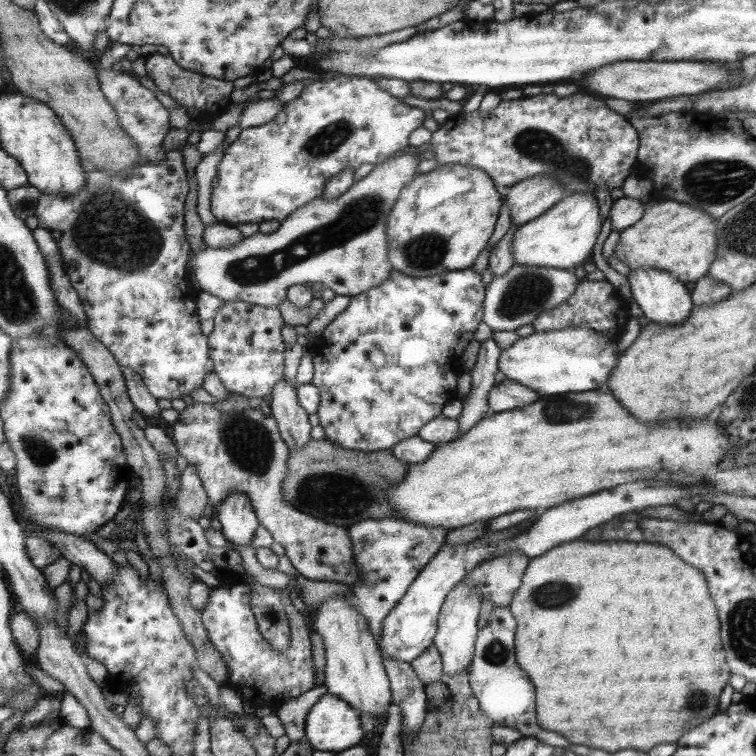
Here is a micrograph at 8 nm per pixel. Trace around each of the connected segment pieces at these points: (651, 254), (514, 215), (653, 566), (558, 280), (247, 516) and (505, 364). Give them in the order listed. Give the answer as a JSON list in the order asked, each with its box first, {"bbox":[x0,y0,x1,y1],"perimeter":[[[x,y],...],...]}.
[{"bbox":[614,200,717,282],"perimeter":[[[675,200],[644,202],[645,210],[641,218],[624,228],[619,232],[619,239],[615,244],[614,253],[617,258],[627,266],[630,270],[636,268],[657,268],[657,270],[665,270],[671,272],[673,276],[677,276],[679,281],[696,282],[706,275],[710,270],[711,263],[715,260],[715,249],[717,249],[717,227],[716,219],[711,218],[707,212],[697,208],[691,208],[685,204],[681,204]]]},{"bbox":[505,175,565,227],"perimeter":[[[538,175],[521,180],[509,187],[509,193],[505,197],[505,204],[511,214],[510,222],[517,227],[530,222],[557,204],[564,196],[565,188],[561,188],[561,184],[557,184],[550,177]]]},{"bbox":[508,540,727,752],"perimeter":[[[584,540],[561,543],[541,556],[532,558],[527,564],[520,588],[508,608],[517,620],[514,632],[514,656],[519,660],[519,668],[531,676],[535,684],[535,712],[539,712],[539,724],[543,728],[567,736],[571,744],[583,744],[599,748],[605,752],[617,750],[639,750],[649,752],[653,746],[663,742],[675,742],[679,736],[687,734],[691,728],[710,719],[711,712],[717,710],[717,698],[727,684],[725,649],[719,642],[721,625],[718,620],[718,608],[714,604],[706,584],[705,575],[697,568],[687,566],[686,561],[671,552],[669,548],[655,544],[629,544],[629,542],[586,542]]]},{"bbox":[483,263,577,332],"perimeter":[[[513,263],[510,270],[495,276],[486,286],[486,300],[483,300],[483,324],[492,332],[515,331],[523,324],[531,324],[539,314],[558,307],[571,298],[577,287],[577,278],[569,271],[559,268],[537,268]]]},{"bbox":[214,491,258,546],"perimeter":[[[229,491],[214,509],[214,517],[221,524],[222,536],[232,546],[251,546],[250,541],[258,528],[258,520],[251,501],[241,491]]]},{"bbox":[498,326,619,397],"perimeter":[[[581,326],[534,332],[502,350],[498,370],[507,380],[527,386],[540,397],[596,390],[606,384],[618,362],[618,342],[619,337],[607,340],[603,333]]]}]

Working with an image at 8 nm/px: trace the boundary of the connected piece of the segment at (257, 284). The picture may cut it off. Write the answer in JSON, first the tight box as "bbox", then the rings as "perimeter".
{"bbox":[186,146,418,307],"perimeter":[[[407,146],[402,154],[389,158],[389,162],[375,166],[365,178],[355,181],[337,198],[325,200],[317,196],[305,206],[297,208],[285,220],[281,220],[279,228],[271,234],[256,232],[253,236],[242,237],[235,246],[225,248],[204,249],[193,254],[186,267],[186,278],[199,286],[199,290],[211,294],[222,301],[237,300],[261,307],[275,307],[286,297],[287,288],[293,284],[305,282],[321,282],[336,295],[355,297],[370,288],[377,287],[389,278],[393,266],[387,256],[387,215],[399,198],[403,185],[411,182],[417,166],[418,151]]]}

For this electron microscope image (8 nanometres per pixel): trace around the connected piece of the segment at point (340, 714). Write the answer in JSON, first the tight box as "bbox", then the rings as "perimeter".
{"bbox":[303,692,363,752],"perimeter":[[[325,692],[310,706],[305,716],[303,734],[321,752],[341,752],[359,745],[363,729],[359,716],[347,701]]]}

